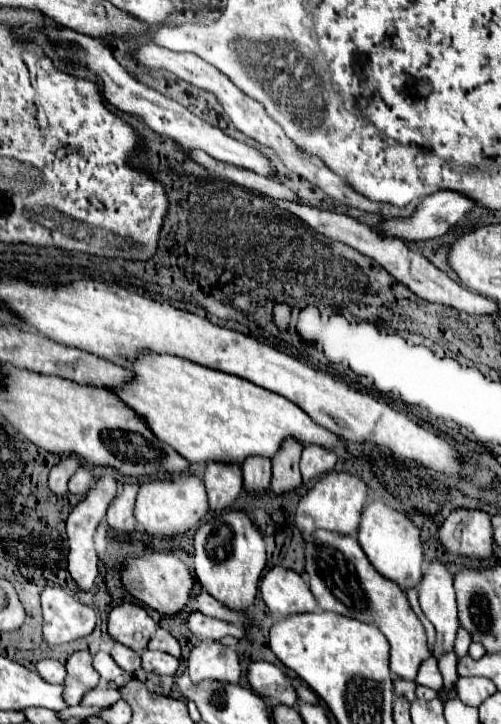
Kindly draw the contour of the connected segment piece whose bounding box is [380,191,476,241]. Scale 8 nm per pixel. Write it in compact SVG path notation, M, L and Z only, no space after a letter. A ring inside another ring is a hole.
M438 191L438 193L432 193L430 197L426 197L418 205L418 209L412 217L408 217L408 219L384 219L380 233L388 235L388 237L400 237L404 241L436 239L436 237L444 235L464 215L468 215L468 211L472 207L476 207L476 201L470 201L470 197L462 197L462 193L458 193L458 191Z

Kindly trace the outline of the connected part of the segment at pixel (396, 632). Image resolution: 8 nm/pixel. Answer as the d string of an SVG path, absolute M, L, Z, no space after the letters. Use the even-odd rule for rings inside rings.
M316 531L312 535L306 535L304 541L308 583L320 609L378 627L390 641L390 671L402 679L416 681L420 665L428 657L432 657L432 653L426 641L424 625L412 613L406 593L402 593L394 581L382 577L372 567L356 537Z

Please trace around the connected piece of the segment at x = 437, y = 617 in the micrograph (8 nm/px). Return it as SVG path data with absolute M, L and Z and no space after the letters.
M434 561L428 565L424 579L418 585L420 607L428 621L436 627L434 641L434 657L450 653L454 647L454 639L458 633L458 617L456 617L456 597L452 587L452 575L448 569Z

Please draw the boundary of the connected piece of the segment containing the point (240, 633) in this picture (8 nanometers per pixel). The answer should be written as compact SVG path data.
M194 611L186 617L186 627L200 641L218 641L226 635L232 635L232 637L238 637L238 639L244 637L244 629L240 625L202 615L198 611Z

